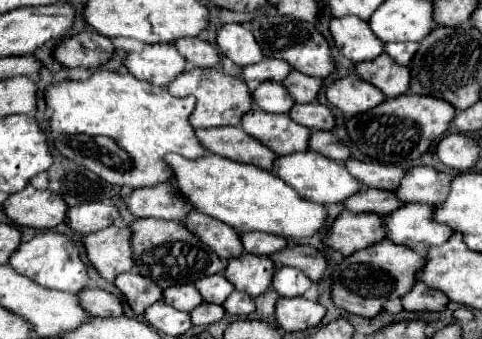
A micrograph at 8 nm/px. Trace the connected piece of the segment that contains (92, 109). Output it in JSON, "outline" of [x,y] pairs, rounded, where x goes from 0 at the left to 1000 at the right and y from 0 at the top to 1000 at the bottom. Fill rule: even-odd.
{"outline":[[[203,204],[174,239],[124,239],[108,245],[91,268],[95,310],[112,327],[104,345],[104,404],[116,445],[199,510],[207,528],[249,546],[249,552],[315,552],[328,540],[344,540],[353,528],[349,487],[336,475],[344,451],[373,451],[378,463],[402,469],[419,463],[427,445],[411,422],[402,381],[390,363],[390,339],[402,322],[407,292],[394,286],[357,286],[344,257],[324,257],[307,239],[286,239],[270,215],[237,215]]]}

